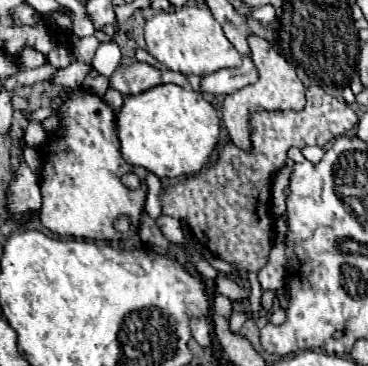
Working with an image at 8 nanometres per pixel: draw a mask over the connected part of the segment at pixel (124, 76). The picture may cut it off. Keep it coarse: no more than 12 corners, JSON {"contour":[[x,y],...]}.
{"contour":[[134,62],[120,66],[110,86],[122,96],[158,84],[190,88],[184,74]]}

